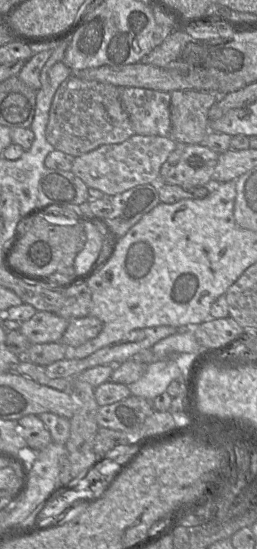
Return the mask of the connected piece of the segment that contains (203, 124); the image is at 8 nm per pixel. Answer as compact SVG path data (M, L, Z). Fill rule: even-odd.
M175 90L170 93L171 137L184 144L200 144L209 133L209 111L219 96L213 92Z

